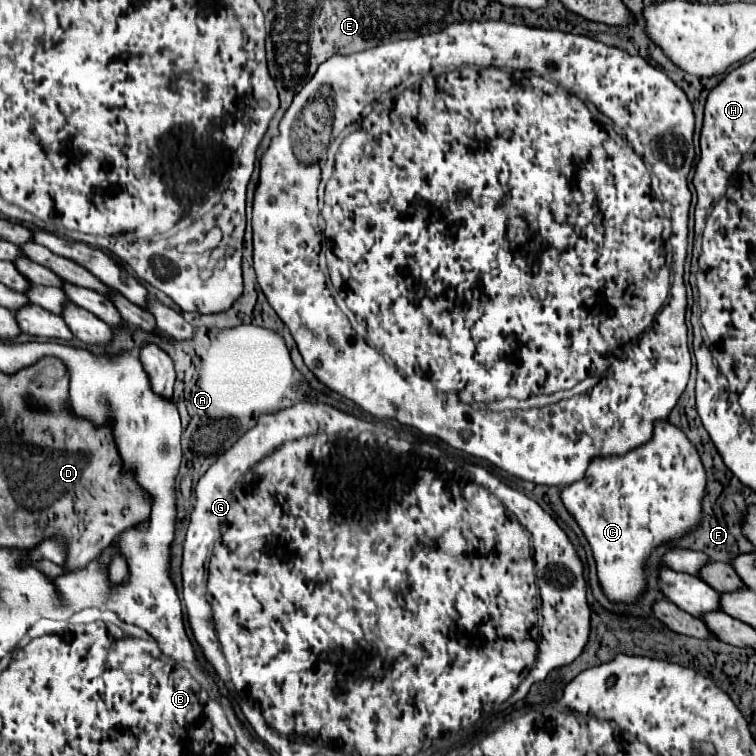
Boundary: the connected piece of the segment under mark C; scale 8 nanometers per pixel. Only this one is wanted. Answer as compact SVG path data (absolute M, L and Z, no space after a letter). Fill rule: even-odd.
M662 421L654 429L654 437L646 445L640 445L638 449L632 449L622 457L594 459L586 471L586 477L568 485L562 491L562 501L566 509L574 515L592 547L600 585L612 601L630 603L638 599L638 595L646 589L644 563L648 553L664 541L682 537L698 523L704 487L706 473L696 453L696 447L678 427Z

